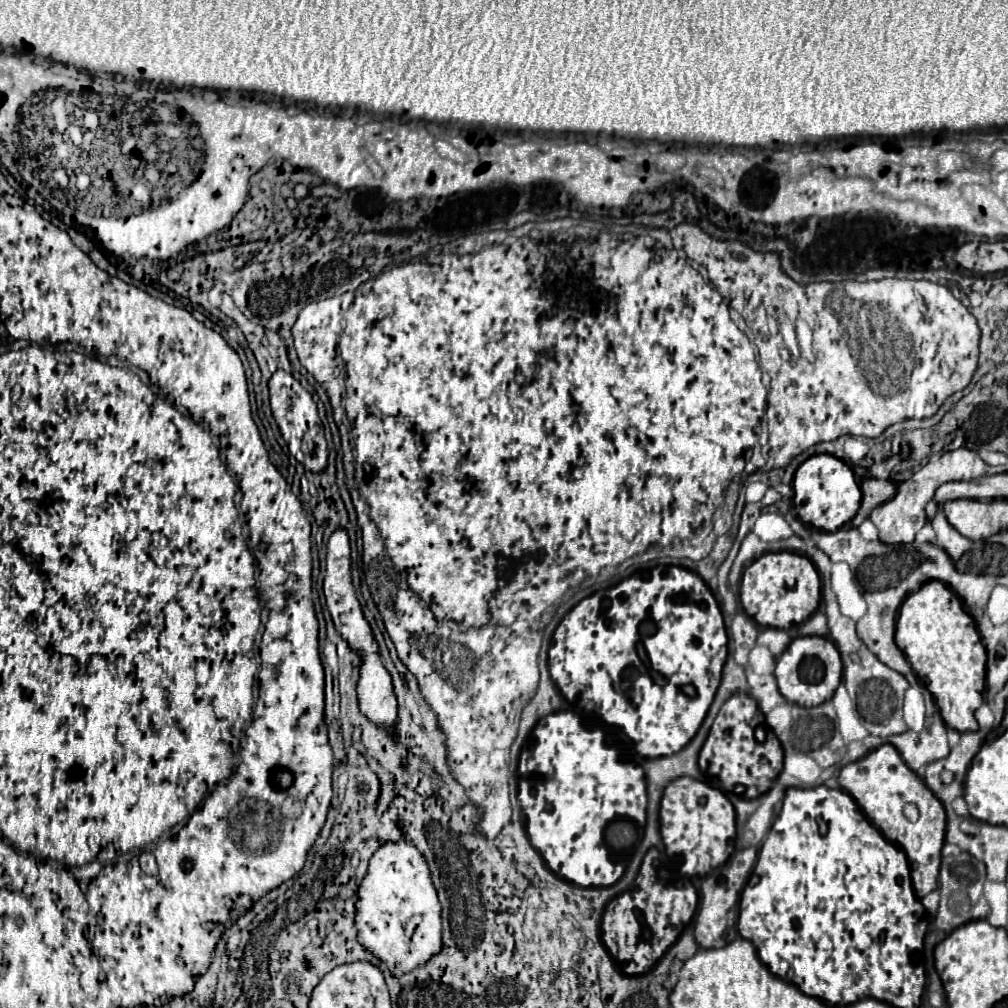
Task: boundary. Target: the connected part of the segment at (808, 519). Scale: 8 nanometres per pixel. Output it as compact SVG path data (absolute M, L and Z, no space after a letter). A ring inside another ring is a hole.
M822 453L808 457L794 473L792 481L794 489L794 507L798 511L798 517L816 529L822 531L836 531L842 525L846 525L858 511L862 491L854 479L852 469L838 457Z

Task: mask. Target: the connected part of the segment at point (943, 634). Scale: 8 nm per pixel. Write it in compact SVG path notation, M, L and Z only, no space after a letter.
M928 581L920 591L908 595L900 607L896 623L896 645L910 661L920 683L932 693L944 723L960 733L976 731L978 723L974 719L974 711L984 703L986 689L986 647L982 645L974 619L964 611L960 597L940 581Z

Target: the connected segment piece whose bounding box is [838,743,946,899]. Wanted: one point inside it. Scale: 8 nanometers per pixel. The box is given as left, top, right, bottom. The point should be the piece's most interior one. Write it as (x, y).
(881, 783)

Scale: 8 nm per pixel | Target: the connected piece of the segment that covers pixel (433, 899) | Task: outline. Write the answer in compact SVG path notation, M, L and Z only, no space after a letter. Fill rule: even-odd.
M406 835L398 841L386 841L376 849L368 863L368 873L358 887L354 907L358 943L386 963L394 977L416 969L416 943L420 943L420 949L424 947L424 963L444 949L440 921L442 905L430 879L426 857L410 841L406 841ZM410 923L416 923L412 935L408 935Z

